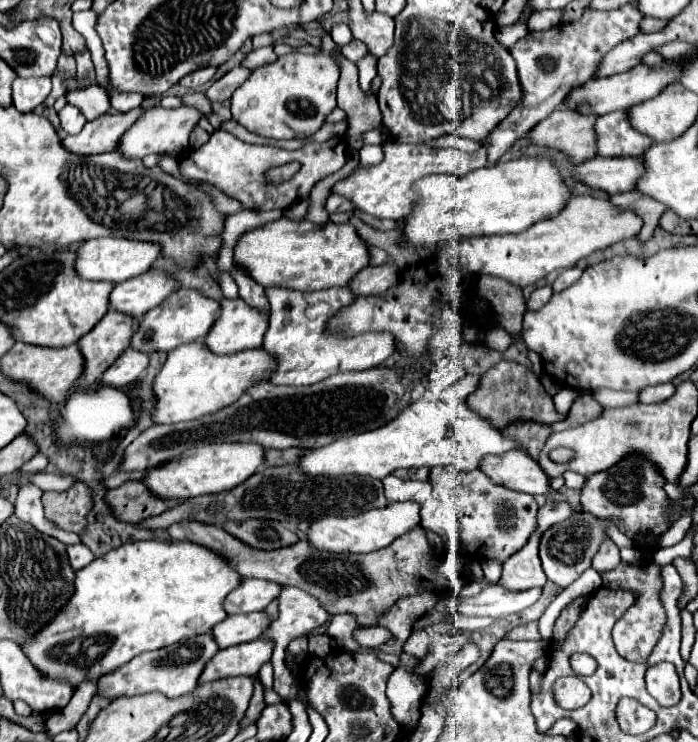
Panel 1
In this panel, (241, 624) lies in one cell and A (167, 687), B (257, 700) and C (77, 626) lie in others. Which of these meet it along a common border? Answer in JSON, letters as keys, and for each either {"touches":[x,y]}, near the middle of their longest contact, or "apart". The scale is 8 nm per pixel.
{"A":{"touches":[216,640]},"B":"apart","C":{"touches":[219,622]}}

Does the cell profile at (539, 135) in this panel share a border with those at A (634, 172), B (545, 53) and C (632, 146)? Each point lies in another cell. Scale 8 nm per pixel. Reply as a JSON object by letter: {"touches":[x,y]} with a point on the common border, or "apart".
{"A":{"touches":[587,160]},"B":{"touches":[543,118]},"C":{"touches":[596,134]}}

